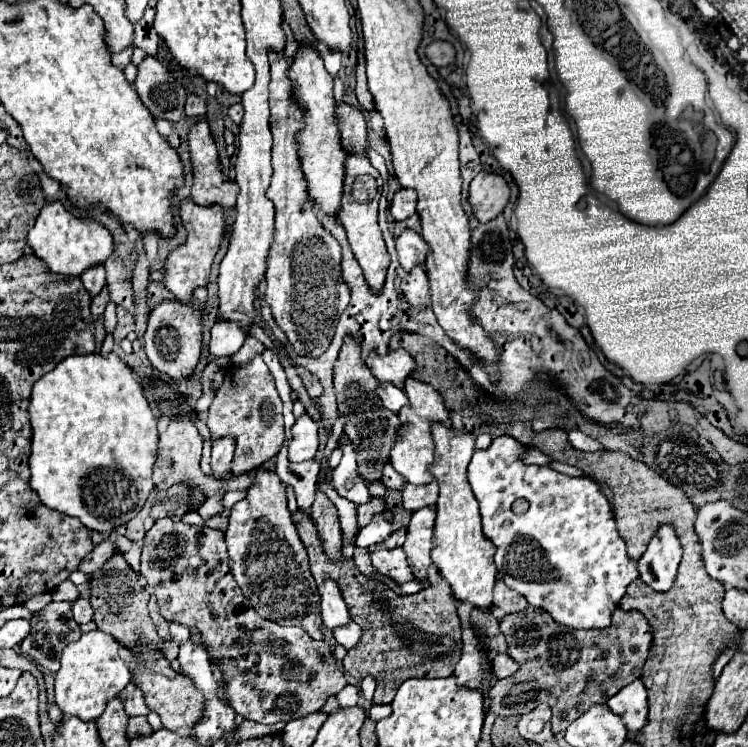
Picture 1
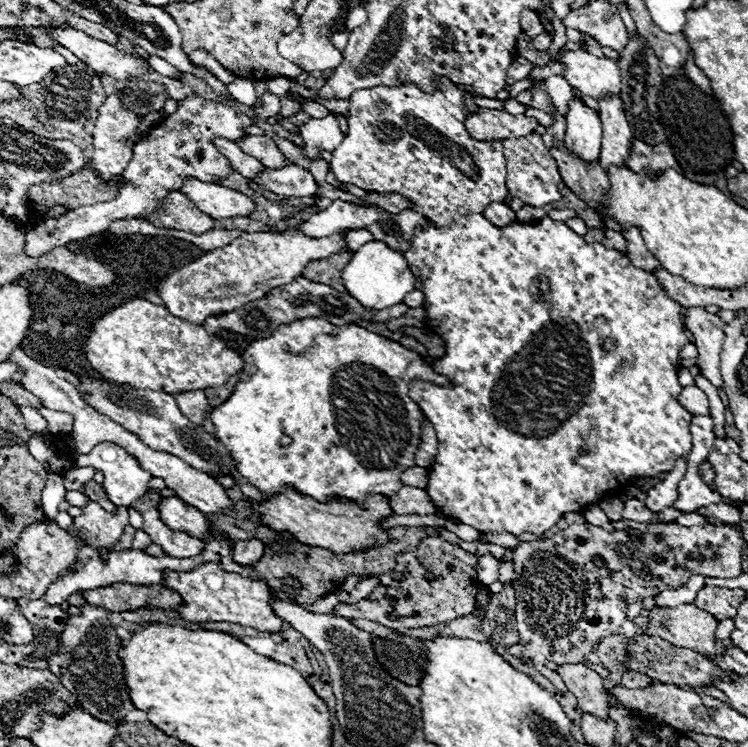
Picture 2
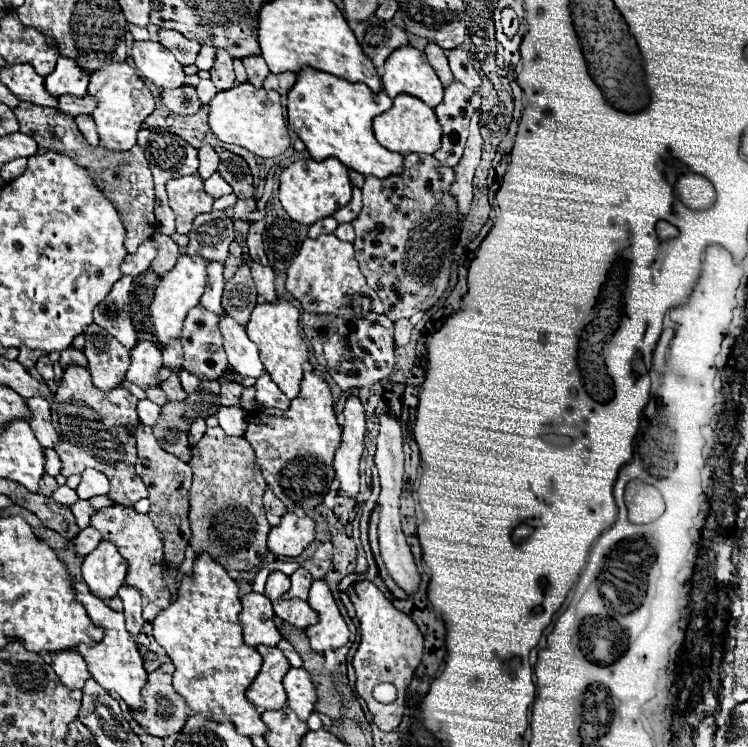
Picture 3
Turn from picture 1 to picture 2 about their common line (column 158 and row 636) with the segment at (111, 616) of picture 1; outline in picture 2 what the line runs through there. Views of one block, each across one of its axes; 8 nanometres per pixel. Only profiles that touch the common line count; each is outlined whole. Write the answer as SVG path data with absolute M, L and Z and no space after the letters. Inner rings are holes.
M636 636L636 640L632 640L628 644L628 650L632 650L632 660L626 670L638 670L638 672L650 676L654 682L678 684L678 686L712 686L712 680L724 680L724 682L730 680L730 676L720 666L710 662L708 658L704 658L692 650L674 646L662 638Z

